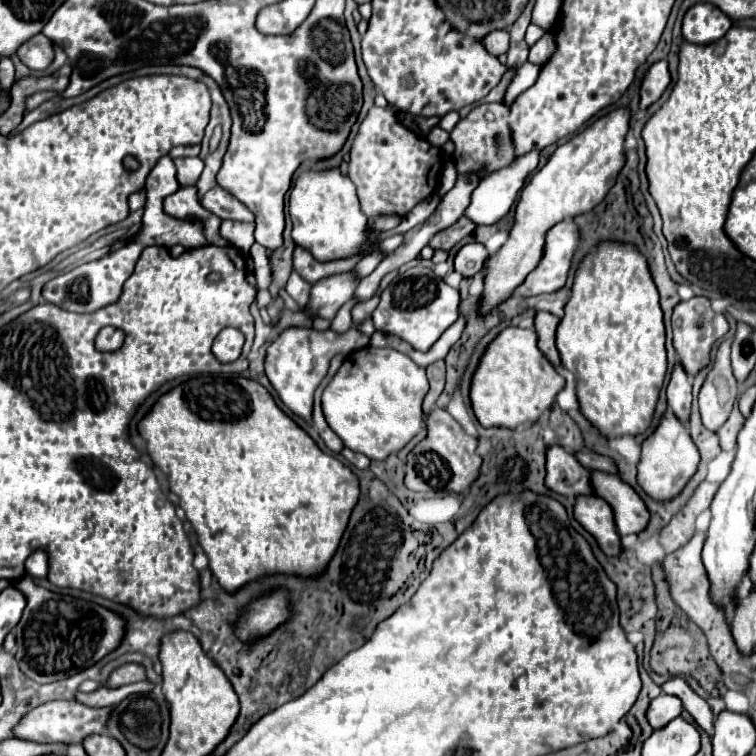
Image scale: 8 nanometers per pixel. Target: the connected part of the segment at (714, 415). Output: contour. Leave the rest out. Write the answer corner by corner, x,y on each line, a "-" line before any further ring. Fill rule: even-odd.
724,340
716,352
716,362
700,390
700,414
708,430
716,432
730,416
736,402
736,378
730,366
730,340

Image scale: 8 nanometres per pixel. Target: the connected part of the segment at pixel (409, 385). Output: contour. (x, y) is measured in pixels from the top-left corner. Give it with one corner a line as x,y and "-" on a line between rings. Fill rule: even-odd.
366,346
352,352
342,362
336,376
324,388
322,410
328,426
340,436
346,448
352,452
366,454
370,460
386,460
390,454
400,452
422,428
422,400
428,394
426,370
412,362
406,354
394,348
374,348

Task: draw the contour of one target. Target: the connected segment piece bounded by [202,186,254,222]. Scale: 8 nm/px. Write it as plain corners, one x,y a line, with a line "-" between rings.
220,186
206,192
206,196
202,198
202,206
214,212
216,216
220,216
222,220
242,220
242,222
254,220
254,214
240,200
236,200
230,192
226,192

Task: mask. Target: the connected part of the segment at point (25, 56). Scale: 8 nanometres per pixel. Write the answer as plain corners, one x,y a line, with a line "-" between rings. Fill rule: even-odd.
36,34
34,38
26,40
18,50
18,58
22,64
26,64
30,70
48,68
54,60
54,44
44,34

